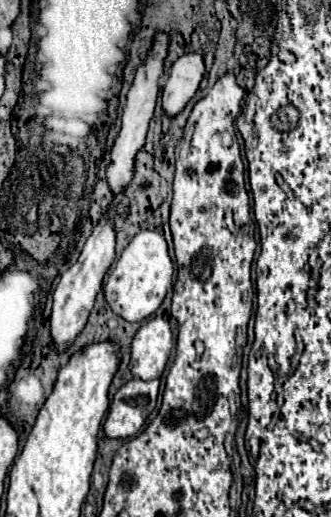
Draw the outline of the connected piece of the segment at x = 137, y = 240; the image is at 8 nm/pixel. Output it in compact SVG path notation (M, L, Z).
M141 230L123 250L109 280L103 286L103 292L107 304L117 316L121 316L127 322L141 322L161 306L171 284L173 284L173 262L169 258L165 238L155 230Z

